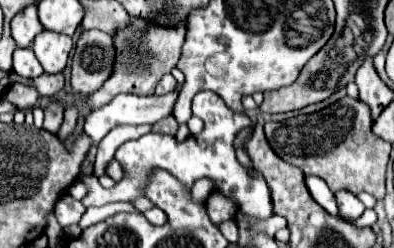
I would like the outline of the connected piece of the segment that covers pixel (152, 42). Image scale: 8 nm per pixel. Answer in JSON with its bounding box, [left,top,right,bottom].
[87,18,185,104]

